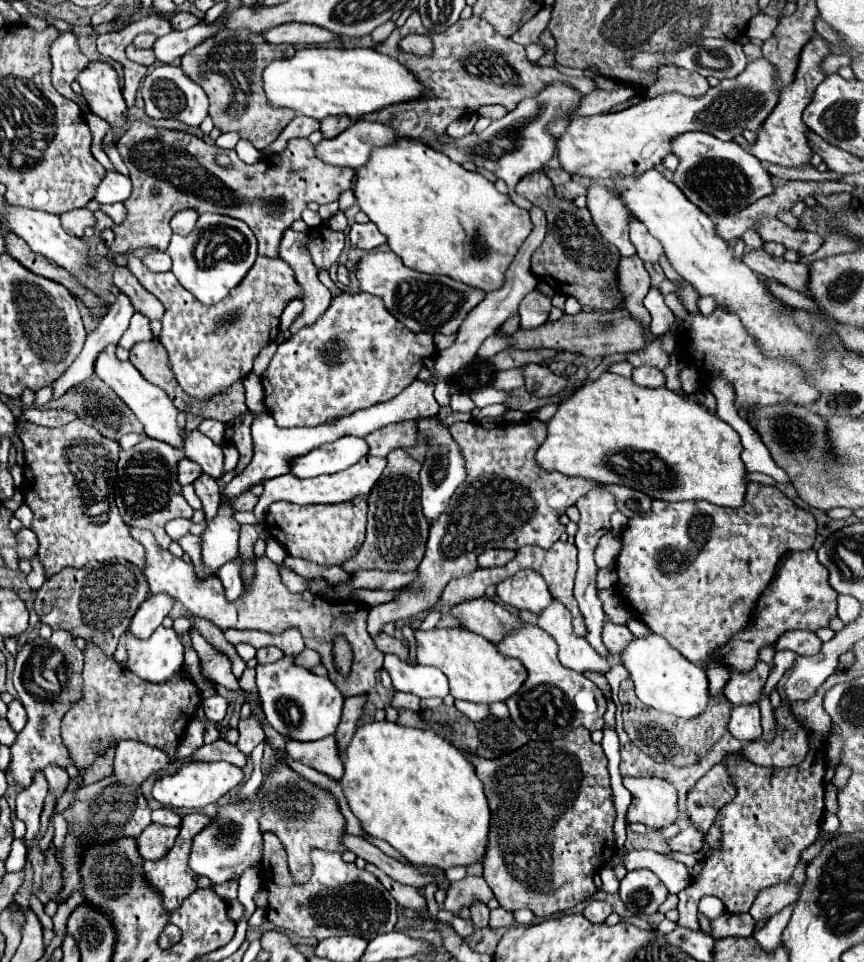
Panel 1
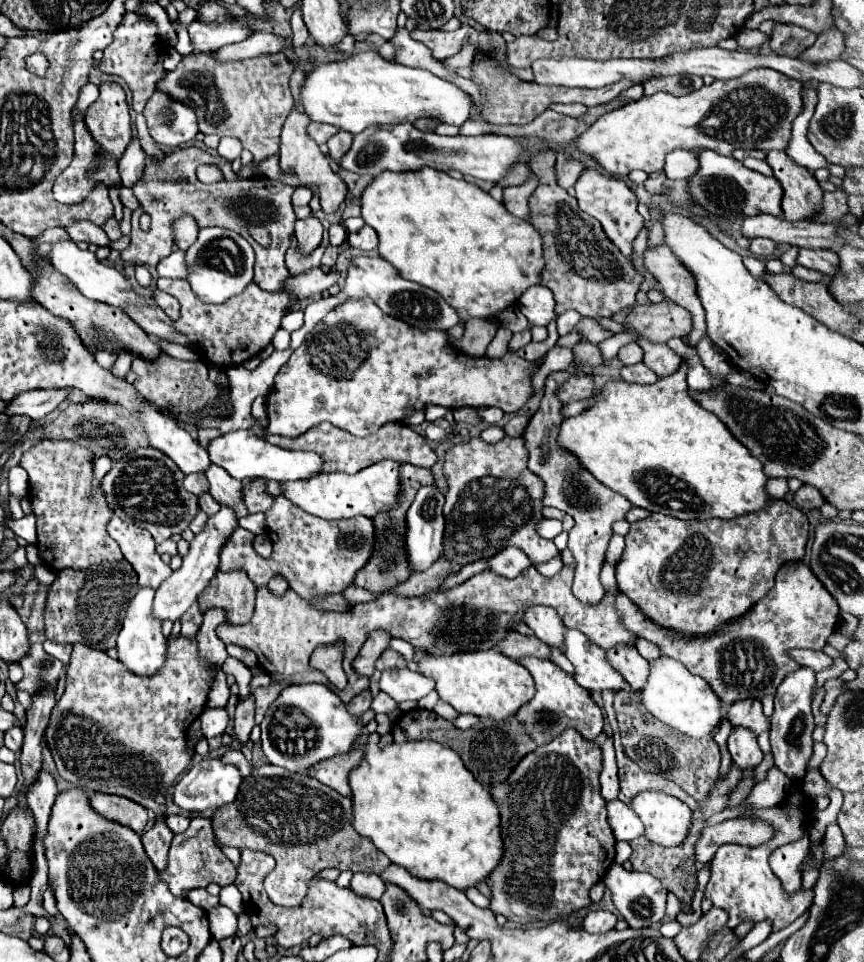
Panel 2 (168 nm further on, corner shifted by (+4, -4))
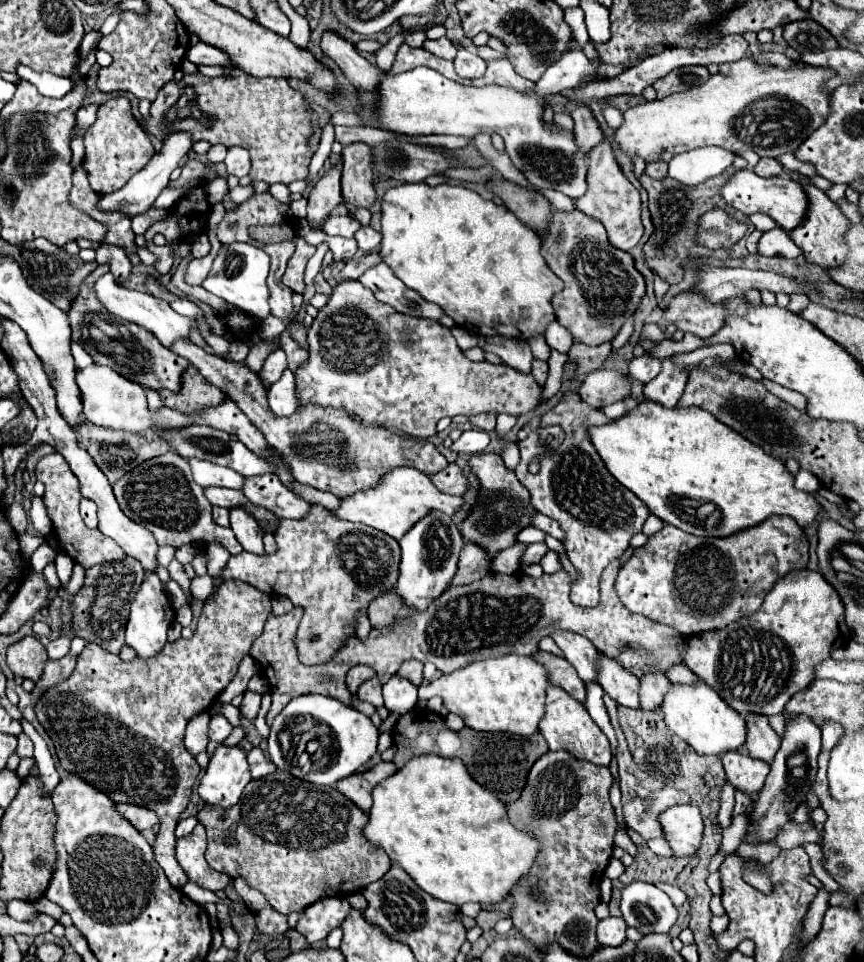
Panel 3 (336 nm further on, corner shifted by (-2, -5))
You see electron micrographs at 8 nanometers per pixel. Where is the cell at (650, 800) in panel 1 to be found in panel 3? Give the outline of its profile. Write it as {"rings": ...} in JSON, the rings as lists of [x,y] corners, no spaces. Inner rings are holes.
{"rings":[[[695,804],[671,806],[661,812],[663,838],[669,842],[675,856],[695,854],[701,846],[703,820]]]}

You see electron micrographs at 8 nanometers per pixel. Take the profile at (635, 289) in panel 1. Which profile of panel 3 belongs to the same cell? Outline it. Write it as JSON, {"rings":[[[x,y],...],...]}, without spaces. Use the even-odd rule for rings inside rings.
{"rings":[[[653,162],[653,164],[647,164],[645,168],[645,174],[649,174],[651,178],[667,178],[667,164],[665,162]]]}

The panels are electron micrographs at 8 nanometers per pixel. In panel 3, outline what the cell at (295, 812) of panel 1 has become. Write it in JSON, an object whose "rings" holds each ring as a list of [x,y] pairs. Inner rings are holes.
{"rings":[[[275,770],[265,778],[251,780],[243,790],[241,802],[235,806],[205,806],[197,818],[207,828],[209,866],[229,874],[231,878],[243,876],[251,888],[263,892],[269,904],[285,916],[311,906],[325,896],[359,892],[391,868],[389,856],[383,850],[373,848],[363,836],[367,812],[357,808],[333,786],[317,786],[307,780],[293,778],[291,774],[285,774],[285,770]]]}

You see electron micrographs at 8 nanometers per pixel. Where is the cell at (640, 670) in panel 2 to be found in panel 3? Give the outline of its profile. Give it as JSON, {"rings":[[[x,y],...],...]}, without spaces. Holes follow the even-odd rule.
{"rings":[[[649,672],[639,678],[639,698],[641,708],[645,710],[657,710],[661,706],[661,700],[665,692],[669,690],[669,680],[665,674]]]}

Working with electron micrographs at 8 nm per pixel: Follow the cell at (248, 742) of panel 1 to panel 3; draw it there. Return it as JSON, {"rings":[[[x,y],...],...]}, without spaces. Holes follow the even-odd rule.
{"rings":[[[245,692],[245,698],[243,698],[243,704],[241,704],[241,714],[249,720],[249,722],[255,722],[257,714],[259,714],[259,708],[261,708],[261,694],[257,692]]]}

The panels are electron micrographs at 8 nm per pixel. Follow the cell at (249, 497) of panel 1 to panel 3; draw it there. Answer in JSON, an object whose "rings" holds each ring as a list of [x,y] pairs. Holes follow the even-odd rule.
{"rings":[[[275,474],[247,478],[243,494],[255,506],[273,510],[277,518],[303,518],[309,510],[309,504],[297,498],[285,484],[281,484]]]}

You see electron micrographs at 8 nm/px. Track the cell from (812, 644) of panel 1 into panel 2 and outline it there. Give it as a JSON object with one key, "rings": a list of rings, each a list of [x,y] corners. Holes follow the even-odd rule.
{"rings":[[[793,649],[791,651],[791,657],[803,665],[803,667],[809,667],[813,671],[823,671],[823,669],[829,669],[833,667],[833,659],[827,657],[823,651],[809,651],[809,649]]]}

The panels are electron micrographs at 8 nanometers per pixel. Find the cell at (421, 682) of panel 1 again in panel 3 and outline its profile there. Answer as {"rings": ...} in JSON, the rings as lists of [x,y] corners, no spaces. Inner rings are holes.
{"rings":[[[399,674],[391,676],[387,684],[383,684],[385,708],[393,714],[405,714],[417,706],[417,686]]]}

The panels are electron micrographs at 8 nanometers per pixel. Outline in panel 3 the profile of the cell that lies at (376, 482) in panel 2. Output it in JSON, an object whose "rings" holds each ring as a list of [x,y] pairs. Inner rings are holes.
{"rings":[[[399,466],[397,470],[385,474],[385,478],[381,478],[381,482],[375,488],[359,490],[357,494],[339,498],[339,508],[331,510],[331,514],[335,518],[341,518],[341,520],[361,522],[361,524],[367,524],[371,528],[383,530],[385,534],[389,534],[395,540],[399,540],[419,518],[423,518],[433,508],[441,510],[445,514],[453,514],[461,504],[463,504],[461,498],[439,492],[429,482],[429,476],[421,474],[419,470],[413,470],[413,468],[407,468],[407,466]]]}

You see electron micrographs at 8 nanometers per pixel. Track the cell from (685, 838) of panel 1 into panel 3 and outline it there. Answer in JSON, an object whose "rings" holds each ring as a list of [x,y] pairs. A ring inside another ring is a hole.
{"rings":[[[789,820],[787,826],[781,826],[781,834],[777,834],[777,838],[773,838],[771,844],[779,846],[781,850],[789,850],[805,842],[817,842],[817,844],[821,842],[821,832],[817,830],[817,826],[813,822],[797,824]]]}

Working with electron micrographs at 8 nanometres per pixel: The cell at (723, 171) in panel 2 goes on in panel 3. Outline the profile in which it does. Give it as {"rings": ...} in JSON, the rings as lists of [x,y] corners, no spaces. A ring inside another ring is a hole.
{"rings":[[[749,168],[731,172],[729,180],[721,188],[721,196],[731,208],[735,208],[735,210],[739,210],[739,212],[743,212],[747,216],[757,214],[757,212],[771,216],[777,222],[777,226],[781,226],[787,232],[793,230],[803,220],[805,210],[807,210],[807,196],[805,196],[801,184],[797,184],[789,176],[785,176],[785,178],[781,178],[781,176],[763,178],[763,176],[757,176]]]}

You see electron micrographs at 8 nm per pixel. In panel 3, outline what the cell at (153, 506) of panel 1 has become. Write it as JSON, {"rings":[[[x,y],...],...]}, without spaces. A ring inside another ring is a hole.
{"rings":[[[169,450],[157,458],[151,458],[149,462],[141,462],[141,466],[135,466],[131,472],[121,476],[113,484],[113,492],[121,510],[133,522],[149,528],[157,538],[159,546],[163,544],[181,546],[195,540],[201,540],[201,542],[219,540],[231,554],[243,552],[233,530],[217,526],[213,522],[211,504],[205,498],[203,488],[193,482],[189,464],[181,456],[177,456],[175,450]]]}

